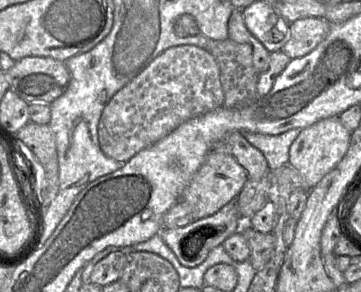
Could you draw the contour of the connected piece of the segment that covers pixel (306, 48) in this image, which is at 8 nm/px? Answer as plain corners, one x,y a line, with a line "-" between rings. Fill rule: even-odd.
306,17
290,23
290,38
283,51
290,59
310,53
328,34
330,23
319,17

